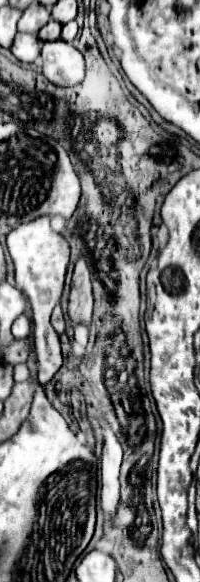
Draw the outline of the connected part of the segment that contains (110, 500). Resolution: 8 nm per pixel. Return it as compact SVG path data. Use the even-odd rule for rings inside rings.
M103 424L105 428L105 444L101 456L101 508L105 518L115 518L117 504L119 504L119 466L123 458L121 444L117 442L115 434Z

